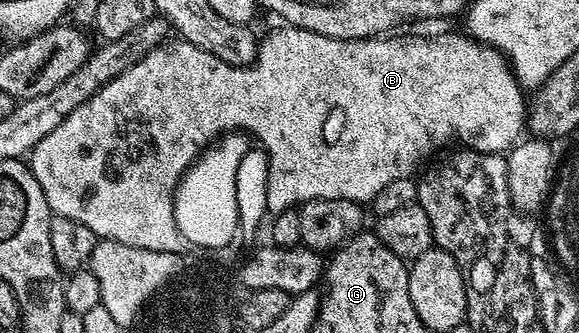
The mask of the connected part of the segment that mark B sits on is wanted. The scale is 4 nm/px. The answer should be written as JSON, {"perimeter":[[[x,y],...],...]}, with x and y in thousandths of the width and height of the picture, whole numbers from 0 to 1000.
{"perimeter":[[[497,72],[480,75],[480,90],[466,96],[459,114],[449,117],[444,141],[444,177],[432,198],[401,198],[385,180],[378,180],[378,168],[364,168],[364,156],[351,156],[351,144],[337,144],[337,132],[316,126],[311,120],[287,120],[271,138],[261,156],[254,156],[254,168],[247,168],[247,180],[240,180],[226,204],[219,204],[219,216],[212,216],[206,228],[199,228],[199,240],[192,240],[178,264],[171,264],[171,276],[164,276],[164,288],[157,288],[157,300],[150,300],[130,324],[126,336],[92,396],[83,399],[74,420],[67,423],[59,441],[54,471],[48,477],[47,495],[57,514],[60,541],[67,541],[67,565],[74,565],[74,589],[81,589],[81,613],[93,643],[102,649],[116,649],[116,661],[136,661],[136,673],[150,673],[150,685],[157,685],[157,697],[164,697],[169,718],[180,721],[190,715],[206,733],[219,733],[233,745],[254,745],[261,757],[301,757],[307,748],[306,736],[314,736],[316,718],[304,685],[302,637],[299,634],[299,595],[304,589],[306,559],[311,553],[321,511],[332,495],[356,444],[364,441],[387,405],[397,396],[421,396],[432,417],[446,414],[451,423],[449,447],[461,465],[463,502],[463,571],[459,577],[459,613],[466,646],[487,643],[491,631],[504,631],[518,622],[522,607],[535,607],[546,595],[563,595],[565,601],[606,601],[625,613],[642,610],[644,592],[680,541],[696,541],[708,532],[715,517],[713,508],[732,480],[734,462],[741,462],[746,450],[760,444],[767,426],[789,426],[798,441],[826,450],[836,462],[872,462],[893,435],[902,411],[900,387],[905,393],[910,378],[910,294],[903,279],[902,258],[893,249],[893,231],[886,225],[886,210],[879,198],[879,186],[872,177],[872,165],[865,162],[851,138],[841,138],[834,126],[822,126],[819,114],[812,114],[808,99],[796,102],[755,102],[750,114],[679,114],[680,108],[653,108],[649,114],[573,114],[572,108],[558,108],[551,96],[537,96],[525,90],[515,78],[501,78]]]}

